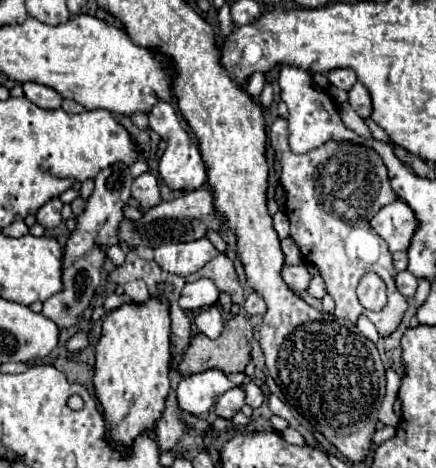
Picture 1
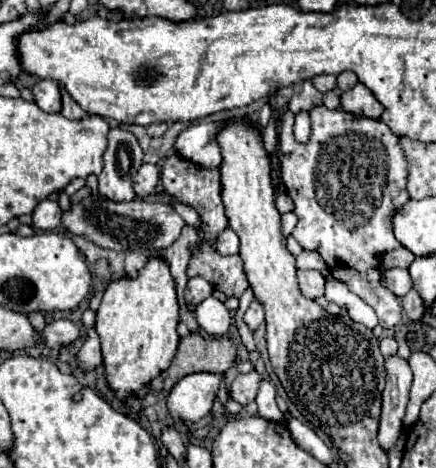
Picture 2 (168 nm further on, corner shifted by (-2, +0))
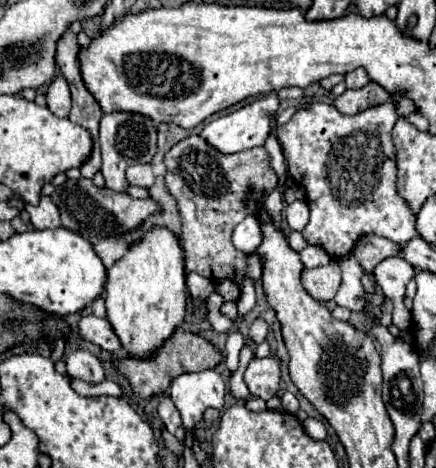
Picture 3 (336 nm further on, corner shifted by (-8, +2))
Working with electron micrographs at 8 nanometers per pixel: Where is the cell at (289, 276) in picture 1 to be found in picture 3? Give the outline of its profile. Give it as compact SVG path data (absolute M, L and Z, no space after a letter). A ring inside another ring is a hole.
M330 262L326 266L302 272L302 286L318 302L332 300L340 288L340 280L342 278L340 278L338 262Z

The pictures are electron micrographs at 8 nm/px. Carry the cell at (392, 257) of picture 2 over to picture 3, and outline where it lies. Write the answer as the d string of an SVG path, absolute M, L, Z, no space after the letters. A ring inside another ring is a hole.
M360 236L360 240L356 242L356 260L358 264L366 270L366 272L372 272L374 266L384 260L384 258L390 258L390 256L396 256L400 250L398 244L394 244L392 240L388 238L382 238L382 236Z

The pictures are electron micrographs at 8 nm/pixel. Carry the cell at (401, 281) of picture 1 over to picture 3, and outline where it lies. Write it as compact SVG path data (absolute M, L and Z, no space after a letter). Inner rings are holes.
M390 256L390 258L384 258L382 262L378 262L378 266L374 268L374 276L376 276L376 282L378 282L380 290L384 292L384 296L388 300L392 300L392 304L394 304L394 310L392 310L394 324L402 324L398 320L400 316L406 316L402 298L404 298L408 280L414 276L414 268L402 256Z

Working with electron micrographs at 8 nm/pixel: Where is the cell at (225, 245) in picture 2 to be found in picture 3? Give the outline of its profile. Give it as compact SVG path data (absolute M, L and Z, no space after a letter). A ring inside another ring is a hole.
M256 214L246 216L234 230L232 242L238 250L250 254L262 244L262 230L260 230L260 218Z

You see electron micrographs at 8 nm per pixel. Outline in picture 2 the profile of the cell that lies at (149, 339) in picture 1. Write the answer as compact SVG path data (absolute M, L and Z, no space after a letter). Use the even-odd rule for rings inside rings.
M150 258L136 278L120 278L108 284L96 312L96 332L102 344L104 376L118 400L136 396L170 366L178 348L178 300L168 264Z

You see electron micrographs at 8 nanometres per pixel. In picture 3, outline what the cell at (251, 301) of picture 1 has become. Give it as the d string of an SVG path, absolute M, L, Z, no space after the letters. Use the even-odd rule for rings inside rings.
M256 318L256 320L252 322L252 326L250 326L250 338L252 338L256 344L260 344L266 336L268 336L268 324L266 324L262 318Z

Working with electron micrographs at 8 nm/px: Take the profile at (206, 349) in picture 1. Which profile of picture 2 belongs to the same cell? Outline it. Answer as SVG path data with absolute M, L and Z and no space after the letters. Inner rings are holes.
M198 332L180 340L174 362L158 378L152 380L152 390L170 390L178 380L196 372L224 374L236 360L236 344L230 338L204 338Z

